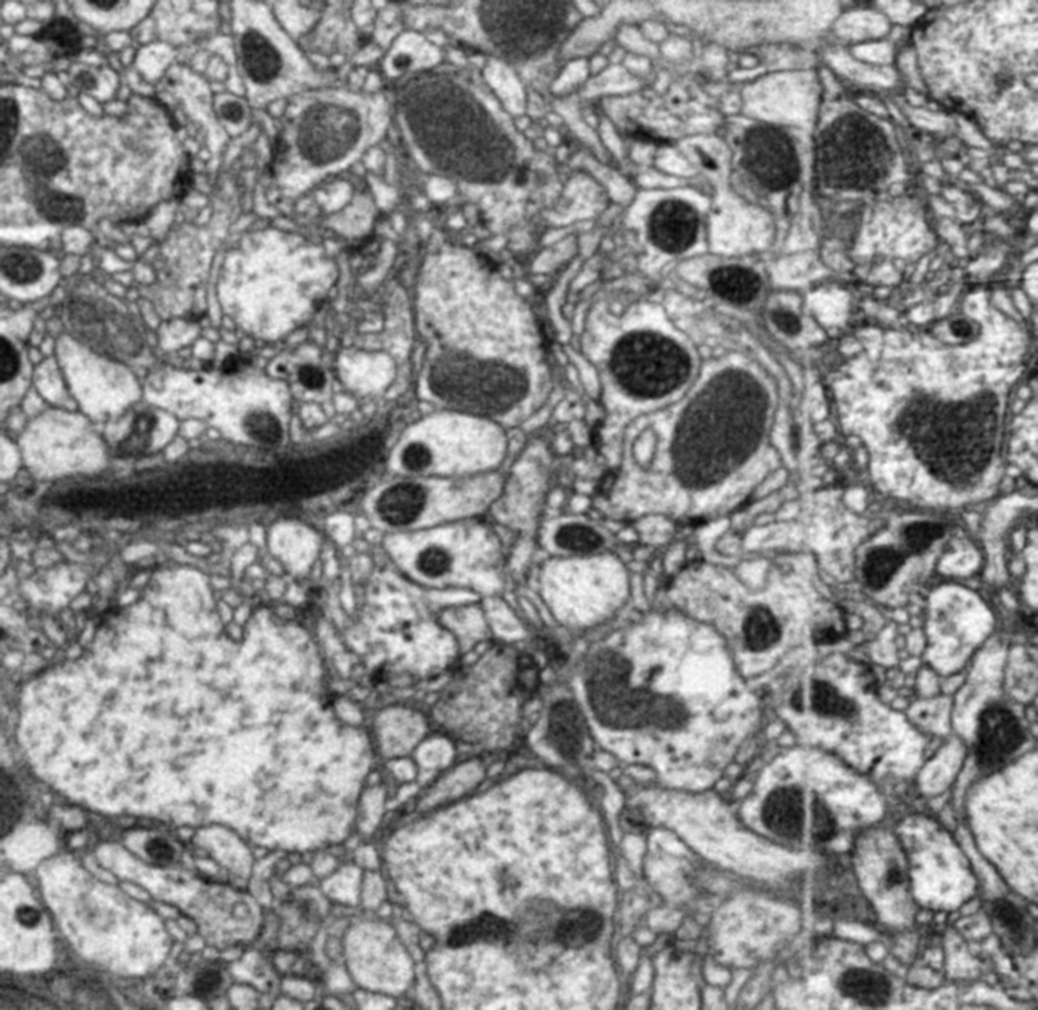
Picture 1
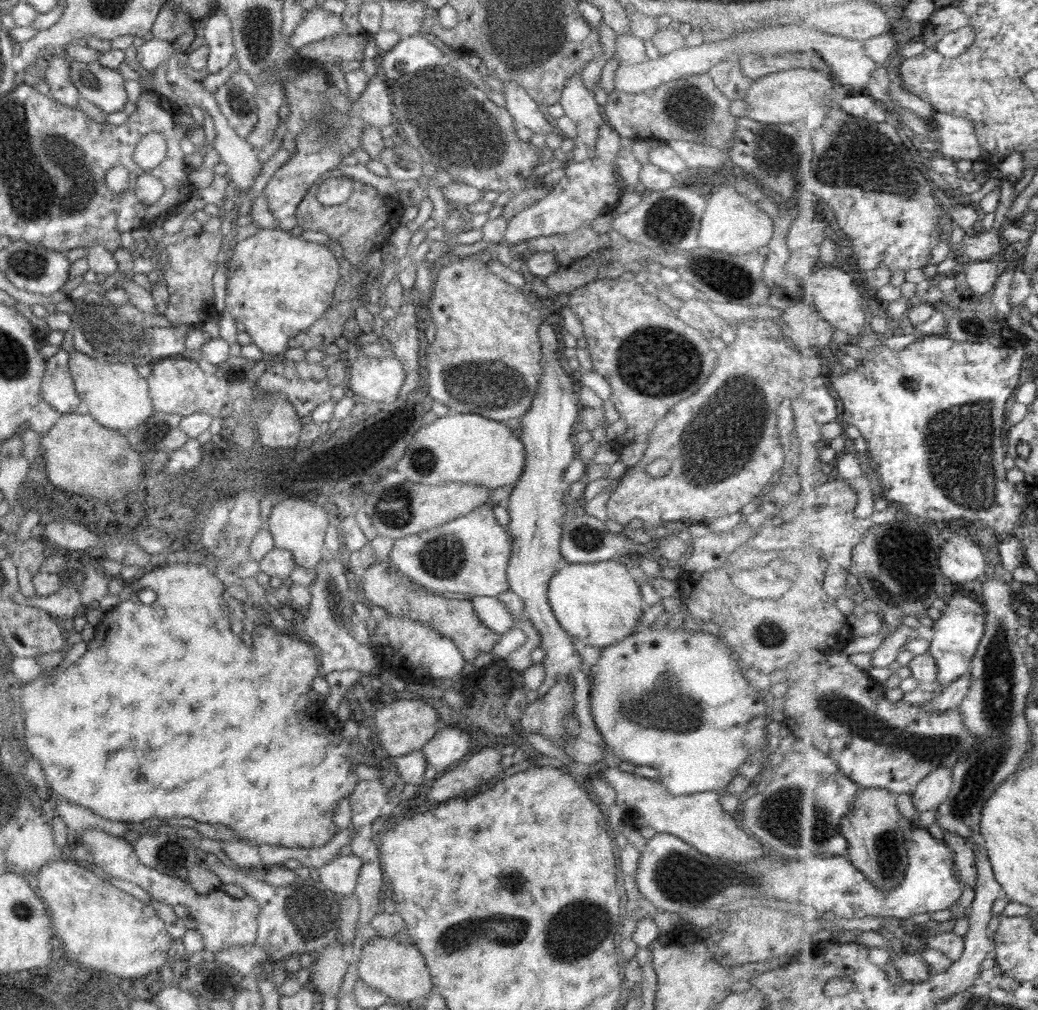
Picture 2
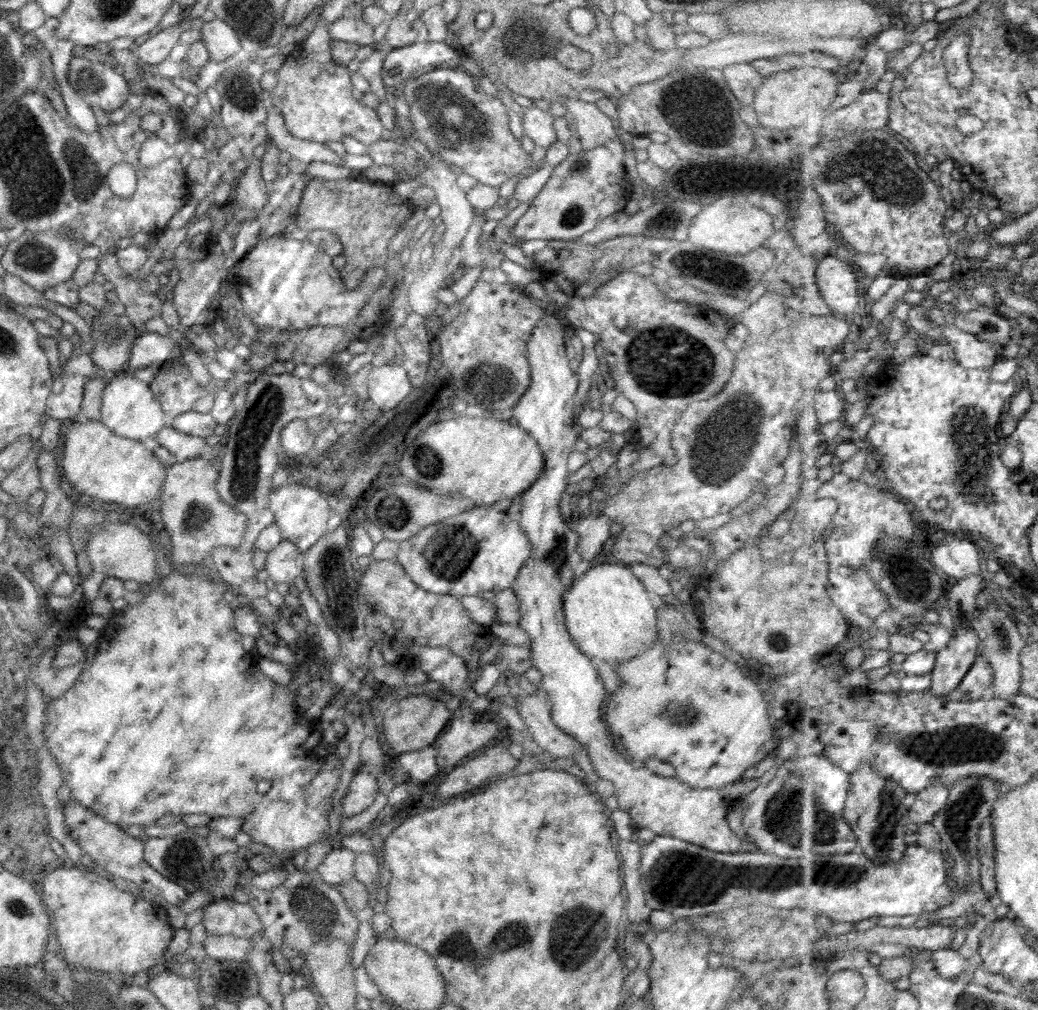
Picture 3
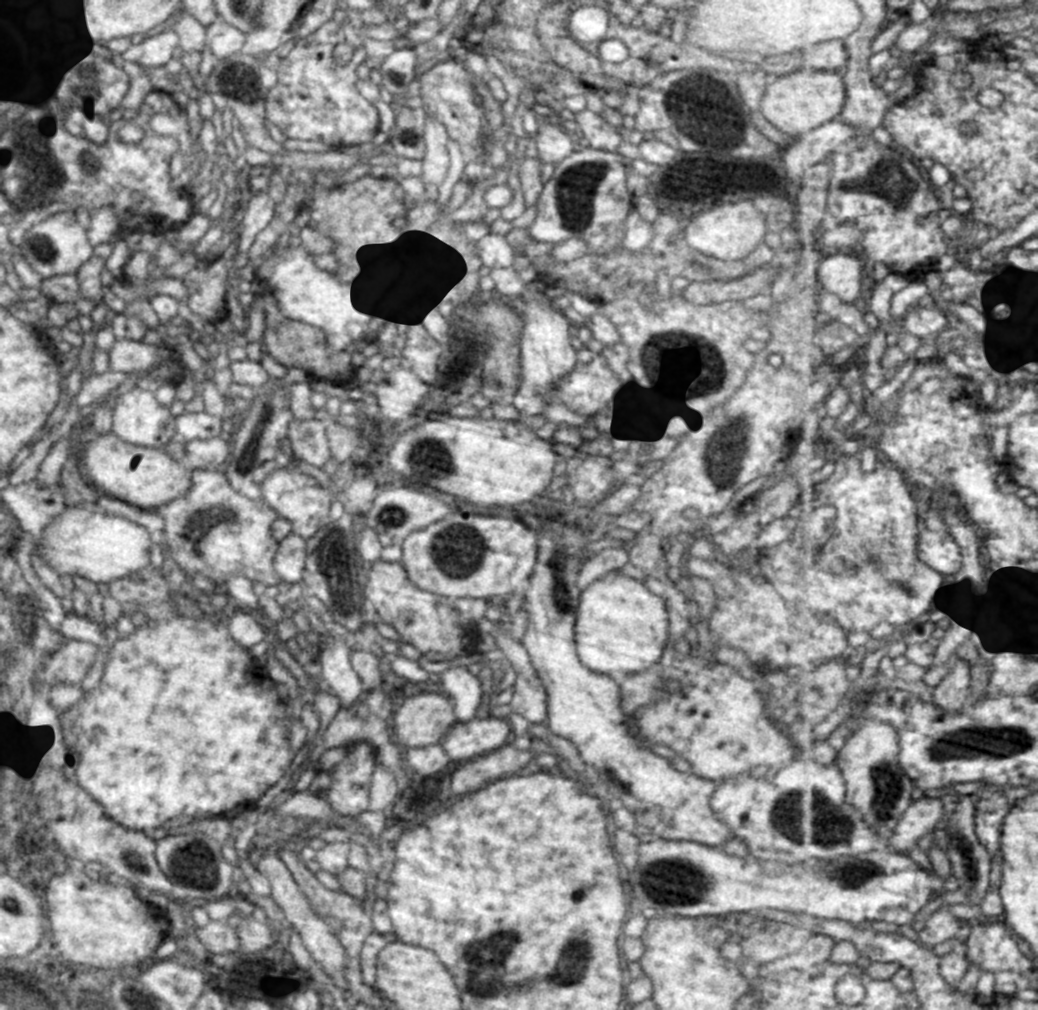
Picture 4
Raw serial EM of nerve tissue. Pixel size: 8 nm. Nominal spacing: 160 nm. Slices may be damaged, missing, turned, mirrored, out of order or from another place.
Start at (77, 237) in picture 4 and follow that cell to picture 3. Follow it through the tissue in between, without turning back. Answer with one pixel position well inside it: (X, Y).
(43, 260)

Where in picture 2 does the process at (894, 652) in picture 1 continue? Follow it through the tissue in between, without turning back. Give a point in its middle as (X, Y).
(898, 567)

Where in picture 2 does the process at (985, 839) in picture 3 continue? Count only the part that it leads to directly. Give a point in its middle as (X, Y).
(795, 994)

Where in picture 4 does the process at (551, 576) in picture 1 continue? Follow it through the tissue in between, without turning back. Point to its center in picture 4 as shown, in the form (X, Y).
(621, 628)

